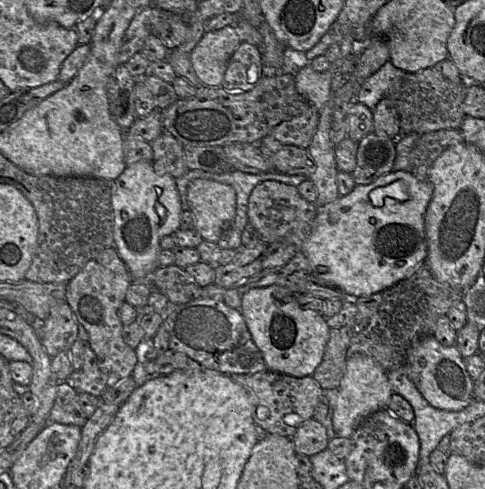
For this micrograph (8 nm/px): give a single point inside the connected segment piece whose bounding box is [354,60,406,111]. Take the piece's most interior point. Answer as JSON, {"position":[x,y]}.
{"position":[375,87]}

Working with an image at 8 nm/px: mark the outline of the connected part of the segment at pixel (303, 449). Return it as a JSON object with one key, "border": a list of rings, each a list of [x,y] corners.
{"border":[[[314,418],[302,424],[291,438],[296,454],[311,457],[328,447],[328,437],[323,424]]]}

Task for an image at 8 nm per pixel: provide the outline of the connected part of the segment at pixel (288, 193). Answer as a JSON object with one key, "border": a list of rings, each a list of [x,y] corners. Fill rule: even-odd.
{"border":[[[271,180],[258,184],[248,202],[248,222],[258,231],[260,242],[269,245],[287,241],[296,247],[297,252],[309,237],[317,213],[316,204],[305,200],[297,187]]]}

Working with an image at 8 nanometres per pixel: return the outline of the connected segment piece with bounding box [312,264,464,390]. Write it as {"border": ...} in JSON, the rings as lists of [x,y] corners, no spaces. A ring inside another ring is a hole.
{"border":[[[423,264],[413,275],[385,290],[353,298],[357,306],[357,313],[344,326],[330,328],[322,361],[312,374],[313,378],[323,390],[338,389],[345,373],[347,360],[354,354],[365,354],[372,357],[386,372],[405,365],[409,348],[421,338],[433,335],[438,318],[446,315],[452,305],[462,299],[463,294],[464,290],[437,281],[427,264]]]}

